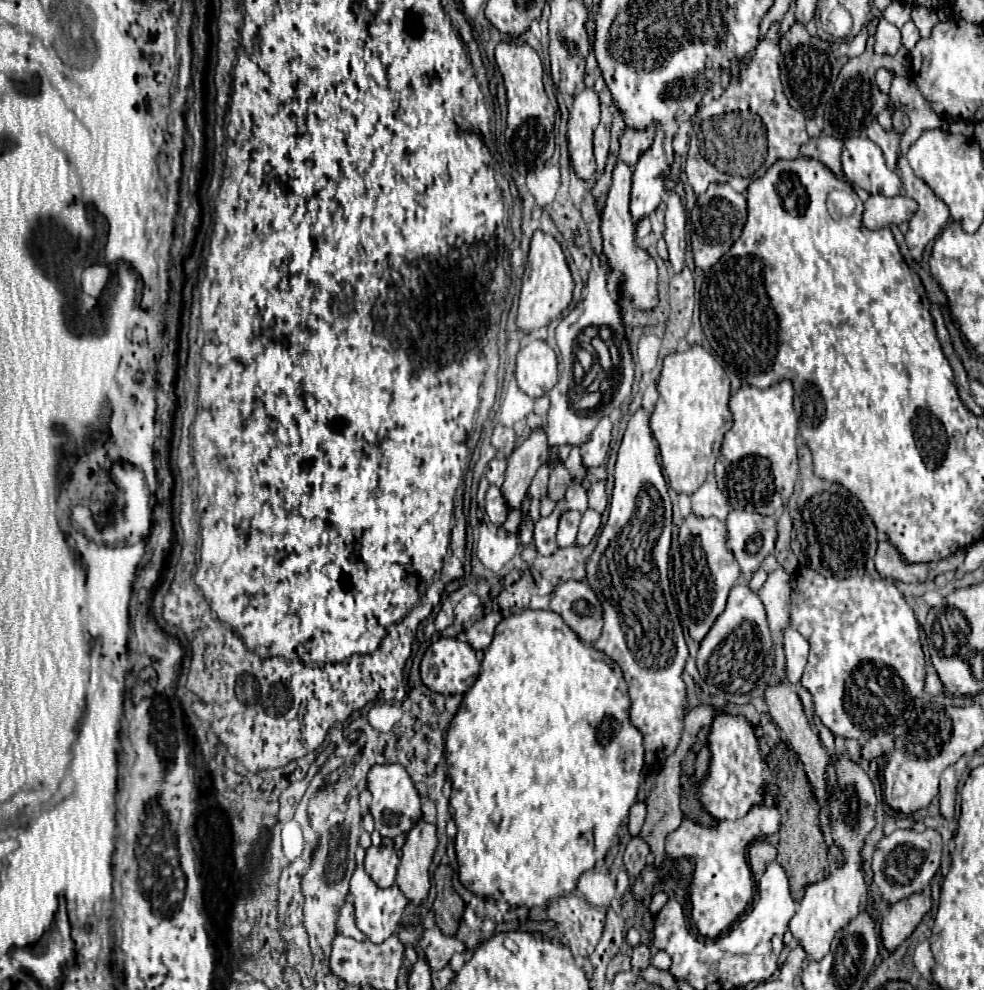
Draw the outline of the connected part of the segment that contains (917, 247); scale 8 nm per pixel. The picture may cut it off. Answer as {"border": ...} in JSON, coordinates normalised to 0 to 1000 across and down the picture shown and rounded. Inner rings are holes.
{"border":[[[927,125],[927,127],[917,135],[917,152],[915,152],[915,162],[913,162],[913,174],[915,174],[917,182],[919,182],[921,196],[927,198],[927,200],[933,204],[933,214],[931,214],[929,220],[923,224],[925,232],[923,232],[923,236],[921,236],[921,244],[923,244],[923,251],[925,251],[925,255],[927,255],[927,261],[929,261],[931,257],[937,259],[941,246],[943,246],[945,242],[949,242],[949,240],[955,236],[955,232],[965,224],[965,212],[963,212],[963,208],[941,188],[941,184],[937,184],[933,178],[929,178],[929,174],[927,174],[927,170],[923,170],[923,162],[921,162],[921,158],[919,158],[921,152],[925,149],[925,145],[929,145],[929,143],[933,141],[933,137],[935,137],[939,131],[941,131],[941,129],[935,127],[935,125]]]}

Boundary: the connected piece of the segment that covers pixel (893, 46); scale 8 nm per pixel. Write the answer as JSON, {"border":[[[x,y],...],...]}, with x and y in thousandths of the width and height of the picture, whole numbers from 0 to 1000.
{"border":[[[894,18],[894,24],[892,24],[892,28],[890,28],[890,44],[888,44],[888,53],[890,55],[911,55],[913,53],[913,48],[915,48],[915,30],[909,26],[909,24],[904,24],[904,22],[900,22],[898,18]]]}

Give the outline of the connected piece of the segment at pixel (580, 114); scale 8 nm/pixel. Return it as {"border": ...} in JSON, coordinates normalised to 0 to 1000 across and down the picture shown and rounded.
{"border":[[[593,89],[583,99],[577,121],[577,149],[583,174],[591,182],[604,180],[604,131],[610,123],[610,97],[604,89]]]}

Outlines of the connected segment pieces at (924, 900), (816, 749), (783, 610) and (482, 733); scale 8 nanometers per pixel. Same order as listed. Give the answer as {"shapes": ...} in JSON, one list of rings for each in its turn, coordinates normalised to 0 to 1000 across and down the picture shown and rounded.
{"shapes":[[[[931,901],[915,911],[907,913],[896,929],[896,952],[900,960],[913,958],[935,933],[937,925],[945,919],[947,907],[939,901]]],[[[797,687],[797,689],[789,689],[785,693],[778,695],[778,701],[776,701],[776,707],[778,707],[778,713],[780,713],[780,721],[785,725],[785,729],[789,729],[793,733],[793,737],[801,743],[805,756],[809,758],[809,762],[813,764],[817,776],[819,776],[819,782],[821,782],[821,788],[829,800],[829,806],[831,808],[837,808],[839,806],[839,774],[843,770],[843,764],[841,760],[837,758],[837,754],[833,752],[833,745],[831,741],[825,739],[819,723],[817,723],[817,717],[815,717],[815,709],[811,705],[811,701],[805,697],[805,693]]],[[[795,572],[785,576],[776,588],[776,592],[770,598],[778,618],[780,618],[780,630],[787,644],[789,655],[789,687],[795,687],[795,636],[801,632],[801,618],[803,618],[803,582],[797,578]]],[[[533,614],[524,620],[518,620],[516,624],[512,624],[506,632],[504,632],[504,640],[502,640],[502,646],[500,651],[492,657],[492,665],[490,665],[490,677],[488,677],[488,683],[486,687],[482,689],[482,693],[472,701],[472,707],[463,719],[463,723],[459,725],[457,729],[457,735],[455,735],[455,743],[453,743],[453,772],[455,774],[455,786],[459,788],[459,816],[461,816],[461,830],[465,834],[465,840],[463,840],[463,865],[465,865],[465,873],[467,873],[467,891],[482,903],[486,905],[494,905],[494,907],[504,907],[504,909],[514,909],[516,913],[520,915],[535,915],[535,917],[541,917],[541,915],[555,915],[561,907],[567,907],[569,903],[573,901],[581,901],[583,895],[585,895],[585,889],[587,885],[593,881],[593,879],[600,879],[604,877],[606,869],[614,867],[614,863],[618,861],[622,848],[626,846],[626,840],[628,840],[628,834],[630,830],[638,824],[638,818],[640,814],[646,810],[646,802],[648,802],[648,794],[650,794],[650,784],[652,784],[652,772],[654,772],[654,754],[652,754],[652,739],[640,729],[640,703],[638,703],[638,691],[634,687],[634,683],[630,679],[626,679],[622,673],[618,673],[616,669],[620,669],[620,665],[606,657],[602,651],[593,651],[589,646],[589,642],[571,626],[569,620],[561,618],[561,616],[539,616],[539,614]]]]}

